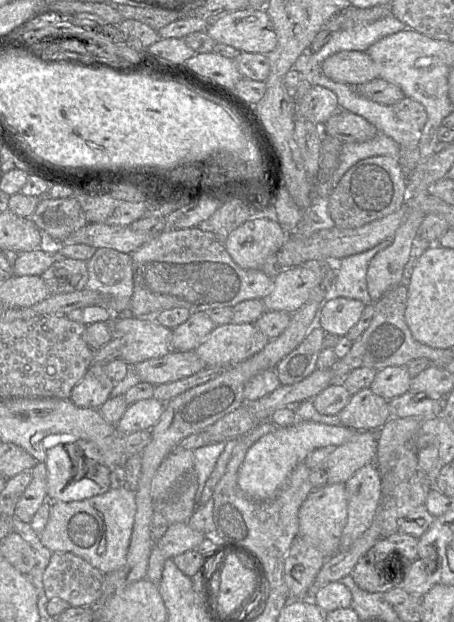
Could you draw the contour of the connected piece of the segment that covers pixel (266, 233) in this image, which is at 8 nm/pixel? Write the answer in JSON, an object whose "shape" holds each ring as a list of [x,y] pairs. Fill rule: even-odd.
{"shape":[[[255,218],[234,229],[224,246],[239,267],[261,270],[266,259],[284,244],[287,235],[276,220]]]}

